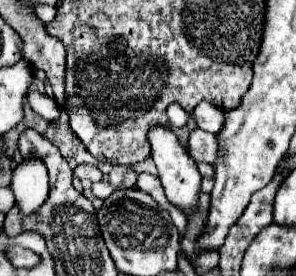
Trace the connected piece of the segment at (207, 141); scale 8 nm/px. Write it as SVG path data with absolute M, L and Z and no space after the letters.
M192 129L190 131L190 137L188 137L188 143L186 143L186 149L188 149L188 155L200 163L214 163L216 161L216 153L218 153L218 143L216 143L216 137L208 131L202 131L202 129Z

